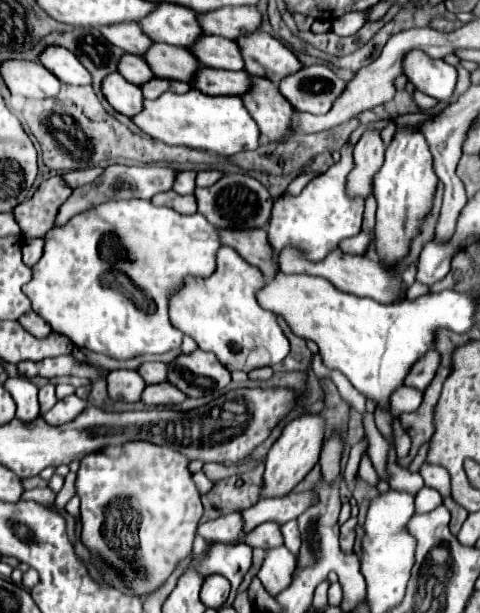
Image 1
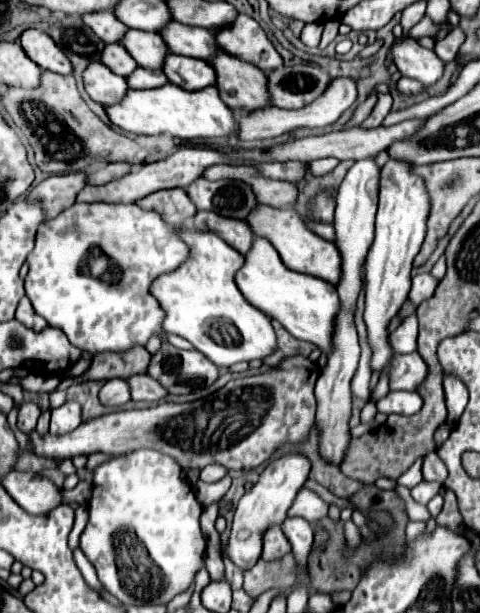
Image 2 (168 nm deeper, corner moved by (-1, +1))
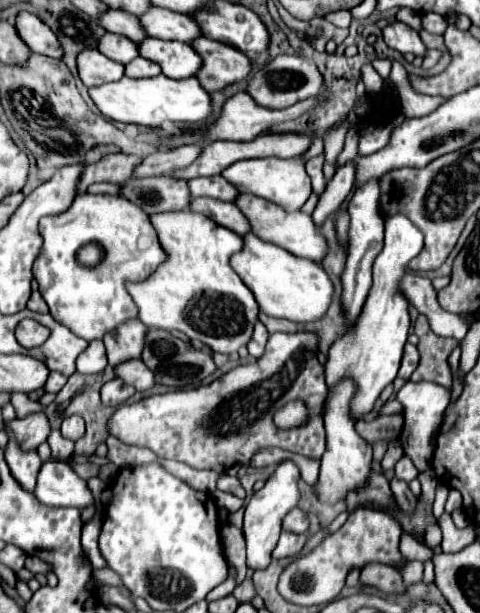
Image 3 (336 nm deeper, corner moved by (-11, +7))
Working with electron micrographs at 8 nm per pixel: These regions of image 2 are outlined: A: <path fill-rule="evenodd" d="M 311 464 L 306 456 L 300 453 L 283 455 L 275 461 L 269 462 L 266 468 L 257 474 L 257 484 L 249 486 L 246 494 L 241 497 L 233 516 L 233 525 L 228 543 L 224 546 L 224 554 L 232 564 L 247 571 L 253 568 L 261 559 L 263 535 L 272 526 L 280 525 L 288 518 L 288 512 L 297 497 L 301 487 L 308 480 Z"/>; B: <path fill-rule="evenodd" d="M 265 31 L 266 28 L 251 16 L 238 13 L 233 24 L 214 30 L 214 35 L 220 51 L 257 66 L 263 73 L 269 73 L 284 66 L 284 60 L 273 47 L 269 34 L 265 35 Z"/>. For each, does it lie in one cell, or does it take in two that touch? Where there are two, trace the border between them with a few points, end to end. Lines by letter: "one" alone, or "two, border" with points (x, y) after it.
A: one
B: one

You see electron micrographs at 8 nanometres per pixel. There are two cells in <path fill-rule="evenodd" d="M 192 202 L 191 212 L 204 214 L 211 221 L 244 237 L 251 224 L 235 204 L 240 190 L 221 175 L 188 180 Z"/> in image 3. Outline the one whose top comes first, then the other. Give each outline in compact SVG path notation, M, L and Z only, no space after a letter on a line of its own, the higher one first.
M221 175L188 180L192 198L209 197L222 202L236 203L240 190Z
M209 197L192 198L188 210L204 214L211 221L217 222L219 226L223 226L239 236L244 237L251 232L249 220L232 202L222 202Z

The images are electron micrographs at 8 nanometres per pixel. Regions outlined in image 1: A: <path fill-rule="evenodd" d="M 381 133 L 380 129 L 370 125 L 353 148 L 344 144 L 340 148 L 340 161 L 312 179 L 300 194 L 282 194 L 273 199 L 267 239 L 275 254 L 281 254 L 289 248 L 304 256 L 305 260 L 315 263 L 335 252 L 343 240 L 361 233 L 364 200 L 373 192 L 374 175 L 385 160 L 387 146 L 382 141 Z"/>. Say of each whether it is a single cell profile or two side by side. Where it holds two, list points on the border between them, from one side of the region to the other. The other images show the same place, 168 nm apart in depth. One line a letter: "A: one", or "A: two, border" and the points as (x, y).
A: two, border (353, 148), (354, 163), (347, 174), (346, 191), (349, 195), (364, 198)

